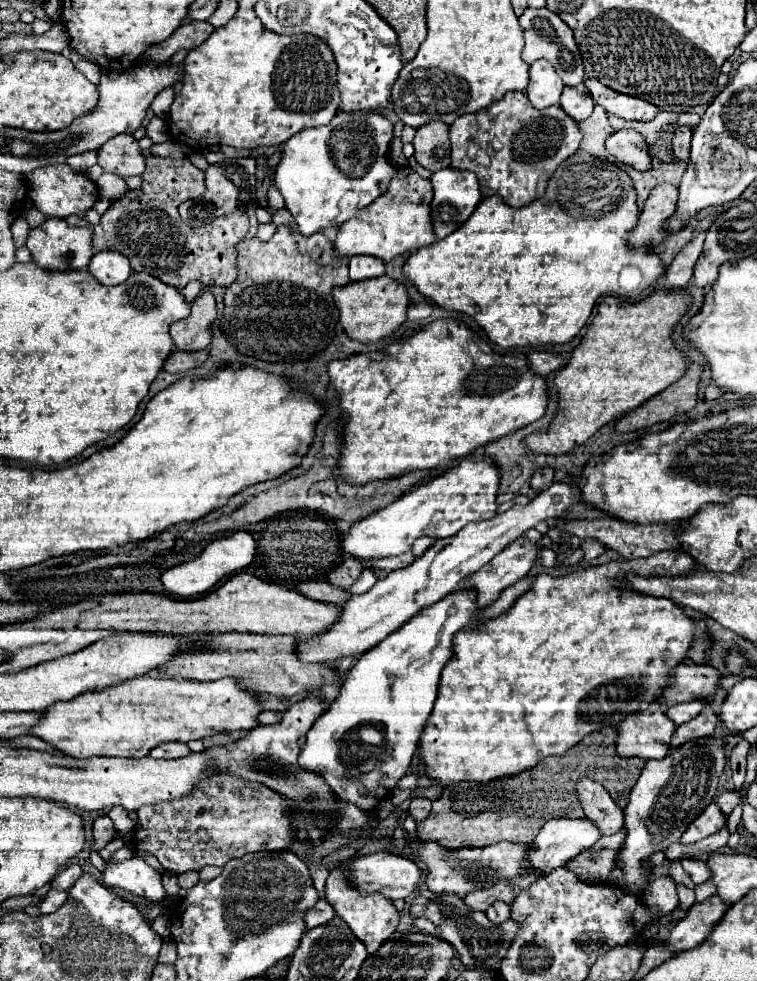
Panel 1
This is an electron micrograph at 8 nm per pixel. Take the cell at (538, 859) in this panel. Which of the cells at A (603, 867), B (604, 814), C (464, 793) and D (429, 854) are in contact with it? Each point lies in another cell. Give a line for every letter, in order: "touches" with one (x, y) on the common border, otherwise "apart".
A: touches (582, 851)
B: touches (592, 824)
C: touches (553, 818)
D: touches (526, 853)

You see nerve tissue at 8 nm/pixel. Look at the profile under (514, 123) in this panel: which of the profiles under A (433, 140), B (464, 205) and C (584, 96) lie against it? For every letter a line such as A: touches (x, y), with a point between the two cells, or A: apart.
A: touches (450, 145)
B: touches (474, 172)
C: touches (568, 113)

